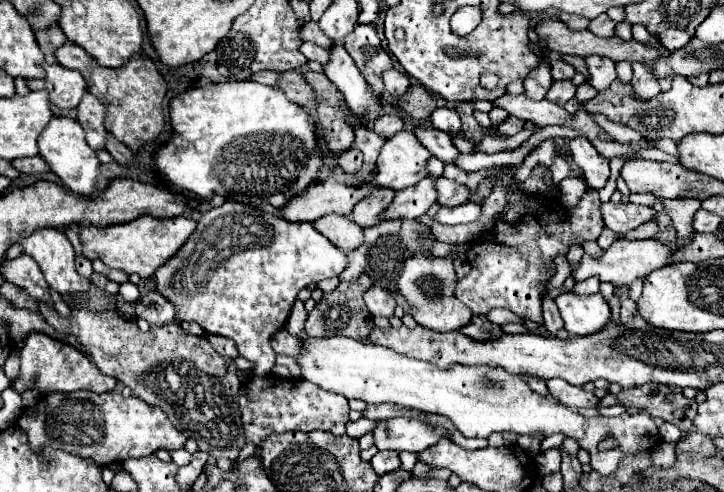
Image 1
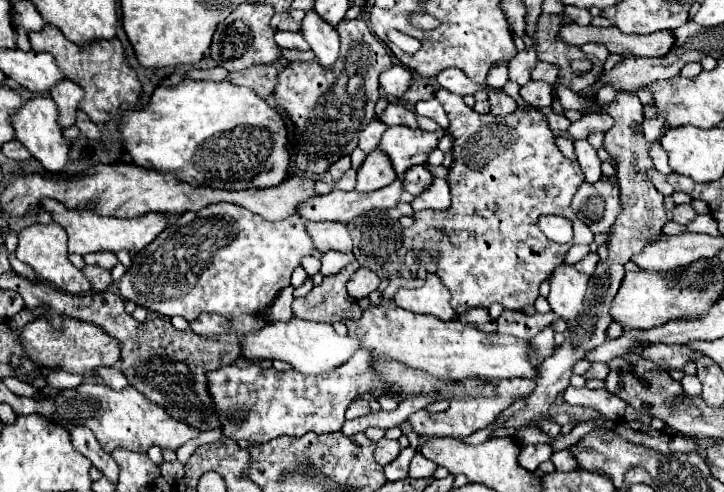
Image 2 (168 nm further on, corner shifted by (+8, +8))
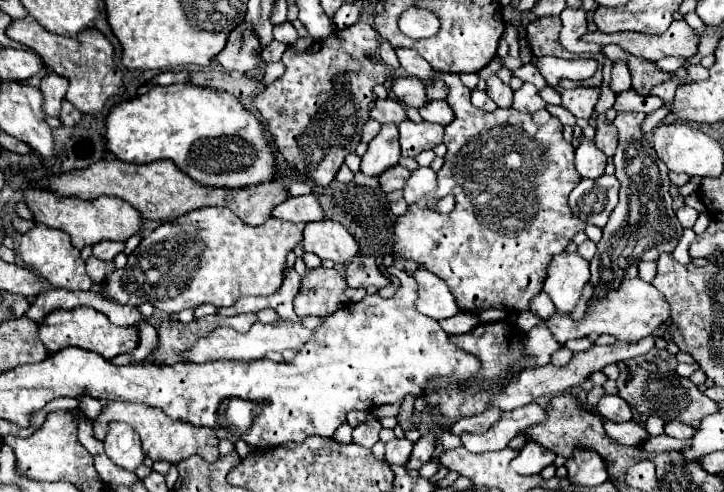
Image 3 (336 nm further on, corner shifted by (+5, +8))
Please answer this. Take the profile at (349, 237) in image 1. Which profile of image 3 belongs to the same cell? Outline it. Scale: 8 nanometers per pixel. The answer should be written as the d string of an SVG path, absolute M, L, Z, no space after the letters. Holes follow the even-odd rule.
M333 220L309 222L303 232L305 252L313 252L319 258L329 258L335 264L345 264L359 254L357 240Z

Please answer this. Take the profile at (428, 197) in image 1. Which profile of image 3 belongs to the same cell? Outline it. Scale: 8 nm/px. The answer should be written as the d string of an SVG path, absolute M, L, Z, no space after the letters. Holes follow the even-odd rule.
M289 196L283 204L275 206L271 212L273 218L287 220L287 222L317 222L323 220L323 210L315 196Z

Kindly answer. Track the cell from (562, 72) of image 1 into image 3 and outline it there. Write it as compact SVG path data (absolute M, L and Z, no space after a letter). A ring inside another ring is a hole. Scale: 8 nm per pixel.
M523 64L521 68L519 68L519 72L513 72L517 78L521 78L523 82L531 82L531 84L535 84L535 88L539 88L539 90L543 90L545 86L547 86L547 82L545 82L545 78L541 76L541 72L537 70L537 66L535 64Z

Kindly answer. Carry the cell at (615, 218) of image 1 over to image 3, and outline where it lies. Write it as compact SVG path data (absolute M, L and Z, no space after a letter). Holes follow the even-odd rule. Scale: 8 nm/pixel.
M603 174L597 180L581 180L569 196L571 212L583 222L603 228L617 204L617 192L619 180L615 176Z

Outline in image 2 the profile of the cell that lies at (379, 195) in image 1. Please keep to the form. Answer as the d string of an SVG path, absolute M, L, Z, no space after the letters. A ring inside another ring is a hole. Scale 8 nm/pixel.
M374 150L366 156L364 164L358 170L358 192L374 192L380 190L396 180L396 174L392 172L392 164L388 156L384 156L380 150Z

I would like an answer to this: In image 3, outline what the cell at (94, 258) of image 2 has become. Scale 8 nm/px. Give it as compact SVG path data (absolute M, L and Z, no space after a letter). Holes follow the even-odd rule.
M99 242L93 246L93 256L99 260L113 260L121 250L125 250L125 242Z

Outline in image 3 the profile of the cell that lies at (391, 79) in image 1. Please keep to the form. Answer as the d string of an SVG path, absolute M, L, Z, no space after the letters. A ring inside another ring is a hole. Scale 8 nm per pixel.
M397 78L393 82L393 88L391 88L397 96L397 100L405 106L411 106L411 108L423 108L423 104L427 104L427 94L425 94L425 86L419 78Z

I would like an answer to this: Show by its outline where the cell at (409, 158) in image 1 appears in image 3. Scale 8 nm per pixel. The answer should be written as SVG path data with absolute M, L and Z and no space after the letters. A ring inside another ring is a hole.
M405 120L399 124L399 132L403 156L417 156L419 152L431 150L443 142L443 126L431 122L415 124L411 120Z

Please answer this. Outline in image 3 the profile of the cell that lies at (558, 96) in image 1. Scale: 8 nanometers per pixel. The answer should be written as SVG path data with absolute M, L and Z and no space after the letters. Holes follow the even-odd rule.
M523 84L515 94L513 94L513 104L515 110L521 112L537 112L545 108L545 100L539 96L539 90L533 84Z

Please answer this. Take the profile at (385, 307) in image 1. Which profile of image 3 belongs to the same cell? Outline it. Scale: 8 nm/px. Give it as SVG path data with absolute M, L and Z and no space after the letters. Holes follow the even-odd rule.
M355 256L345 264L345 280L351 288L383 288L389 280L379 272L373 256Z

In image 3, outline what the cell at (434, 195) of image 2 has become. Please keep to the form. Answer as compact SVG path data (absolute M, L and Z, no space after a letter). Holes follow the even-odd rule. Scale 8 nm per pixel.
M431 168L413 170L401 192L403 192L403 198L407 200L407 204L423 200L425 196L435 192L435 172Z

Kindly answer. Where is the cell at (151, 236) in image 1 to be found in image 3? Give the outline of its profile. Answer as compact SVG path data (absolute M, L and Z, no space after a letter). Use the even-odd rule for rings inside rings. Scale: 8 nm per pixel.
M27 186L23 190L23 200L33 212L35 222L67 232L71 236L73 246L79 250L83 246L93 246L101 240L123 240L125 242L129 236L141 230L141 214L131 204L115 196L99 196L95 200L81 200L75 196L63 198L43 187Z

